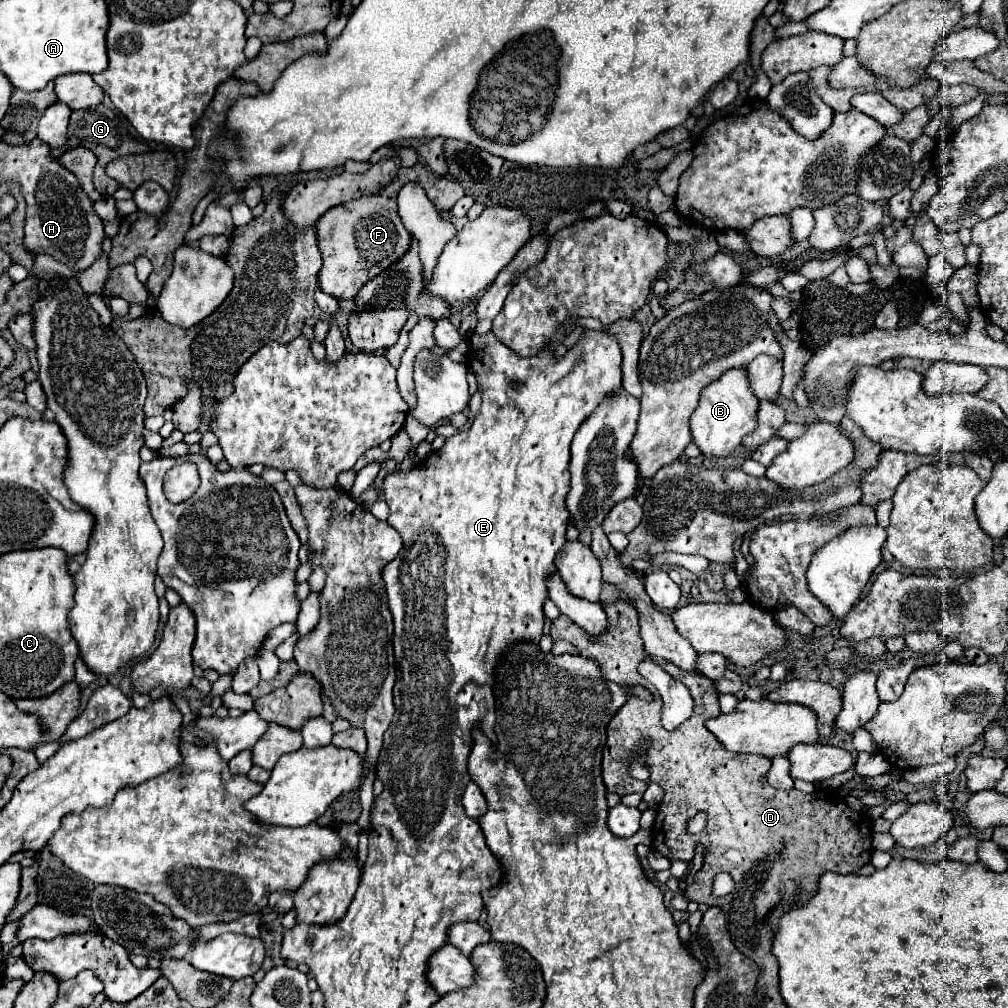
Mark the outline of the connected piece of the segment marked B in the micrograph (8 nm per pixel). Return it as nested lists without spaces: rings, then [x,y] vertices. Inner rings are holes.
[[[735,368],[715,380],[711,386],[703,388],[701,400],[691,416],[693,442],[705,456],[729,456],[741,444],[741,440],[757,426],[759,400],[749,386],[749,372],[745,368]]]

